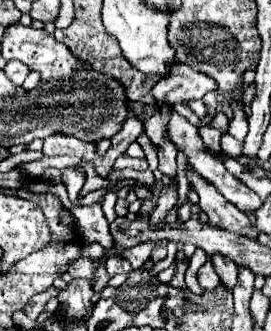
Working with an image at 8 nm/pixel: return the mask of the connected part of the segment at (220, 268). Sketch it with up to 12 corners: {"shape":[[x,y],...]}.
{"shape":[[211,254],[219,278],[233,288],[237,264],[227,256]]}

